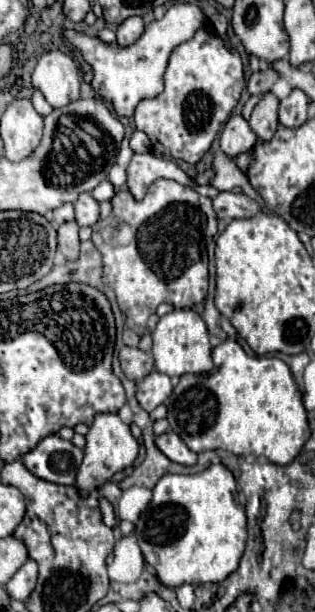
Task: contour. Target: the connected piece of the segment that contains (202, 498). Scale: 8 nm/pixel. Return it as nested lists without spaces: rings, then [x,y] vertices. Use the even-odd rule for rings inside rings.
[[[217,463],[195,475],[163,475],[163,479],[159,479],[153,489],[153,501],[149,503],[149,509],[143,511],[135,533],[145,561],[155,569],[159,581],[165,587],[223,581],[239,567],[247,541],[245,509],[237,501],[237,483],[233,473],[225,465]]]

